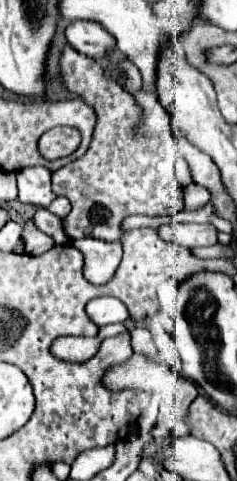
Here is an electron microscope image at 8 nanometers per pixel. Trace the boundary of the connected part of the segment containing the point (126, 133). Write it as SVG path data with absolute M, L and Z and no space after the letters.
M68 43L62 47L62 55L60 55L60 81L70 95L78 95L96 113L96 127L94 127L88 151L80 159L52 173L52 191L56 195L68 197L72 203L72 211L68 213L64 221L64 233L70 239L94 237L102 241L120 241L124 237L122 221L130 215L166 217L166 215L176 215L178 211L182 211L182 185L178 183L174 173L176 163L168 165L166 161L168 155L164 153L156 137L152 139L132 137L132 123L136 123L136 103L132 103L132 97L120 85L108 83L100 75L100 63L96 59L72 49Z

